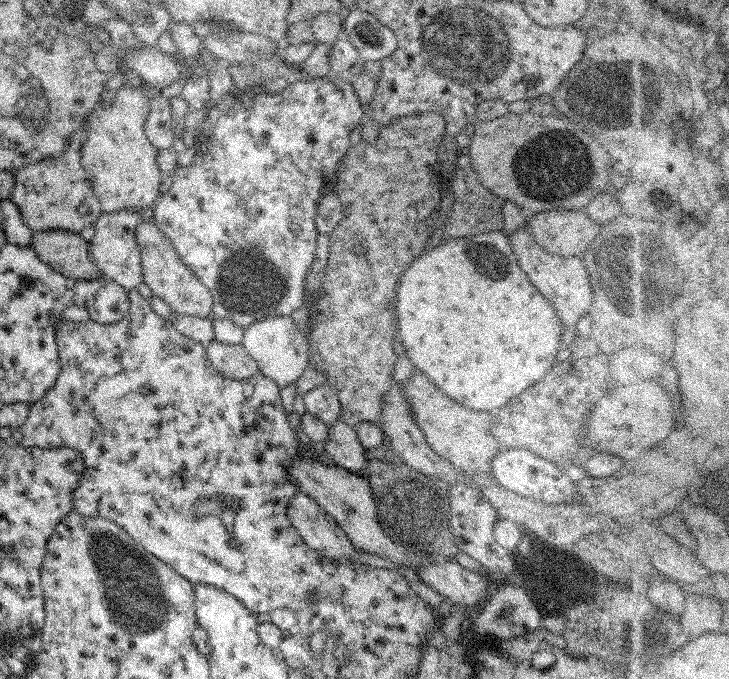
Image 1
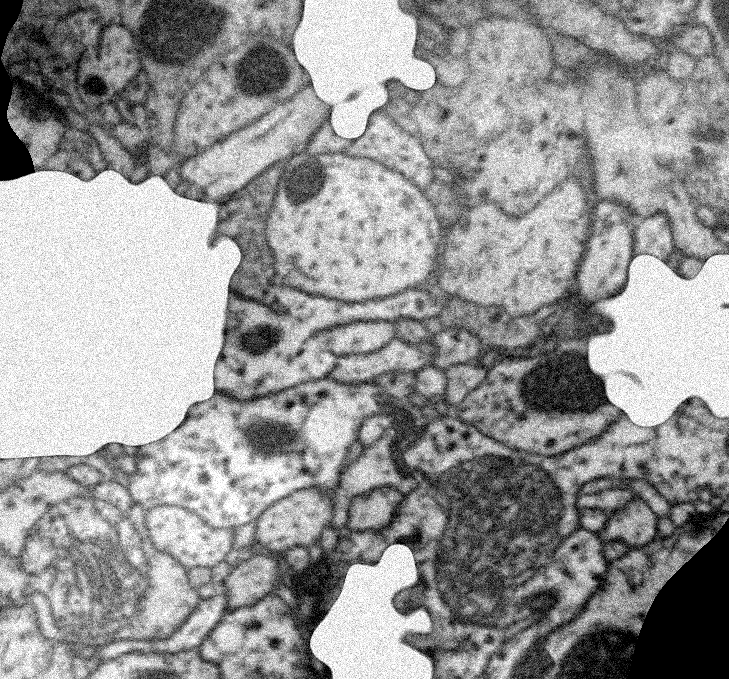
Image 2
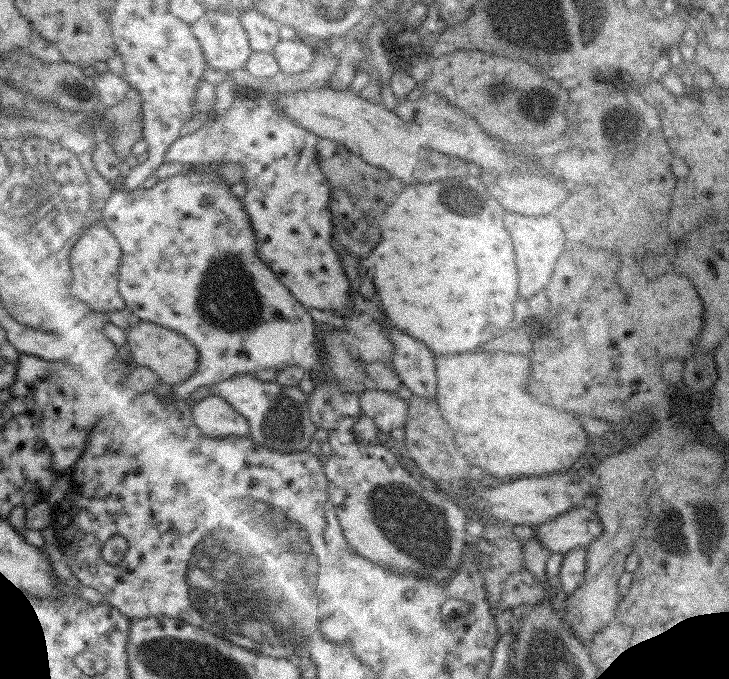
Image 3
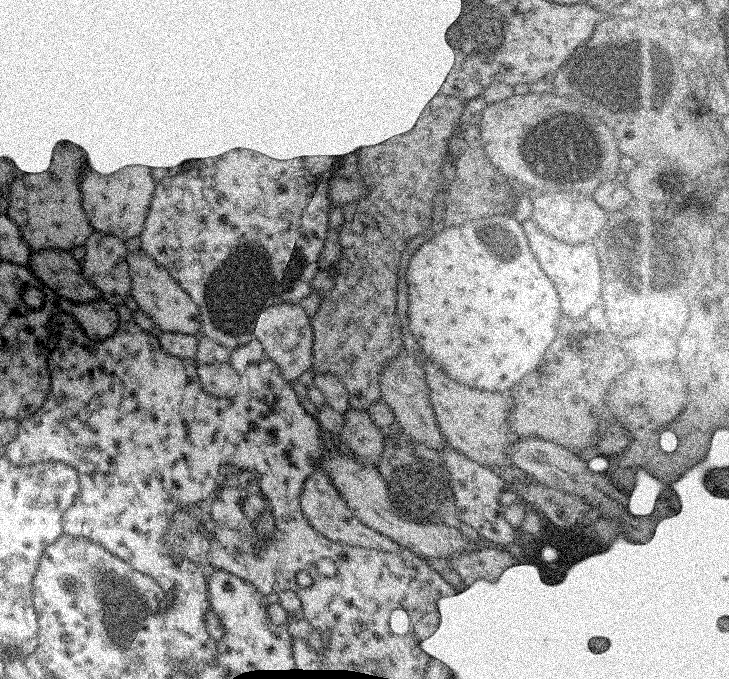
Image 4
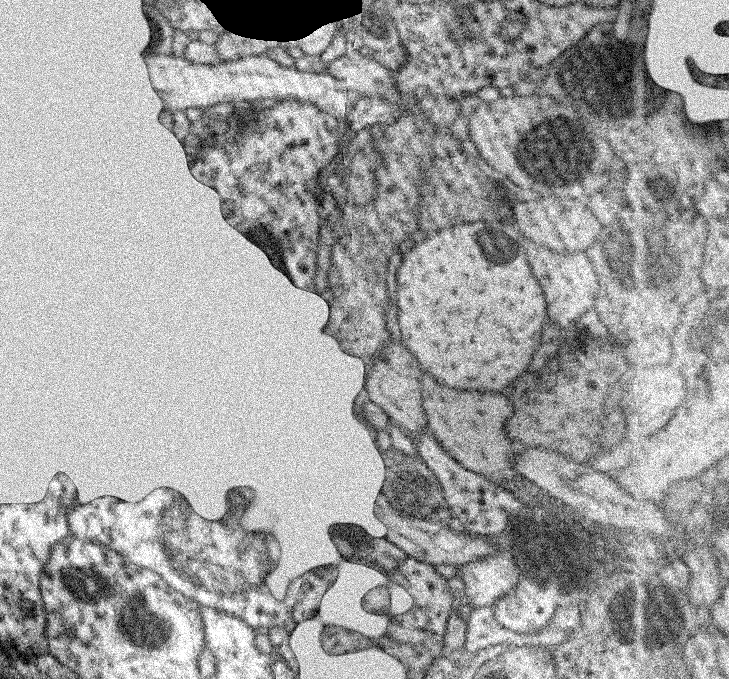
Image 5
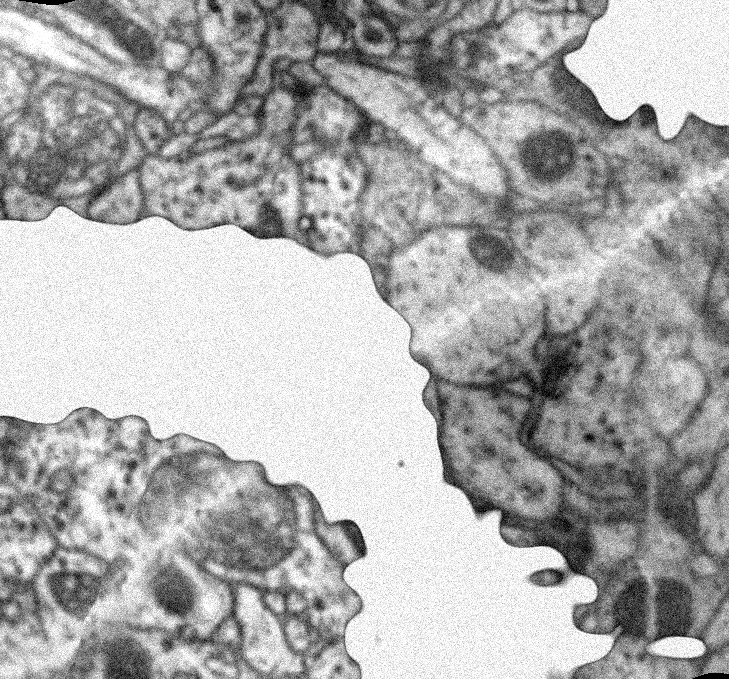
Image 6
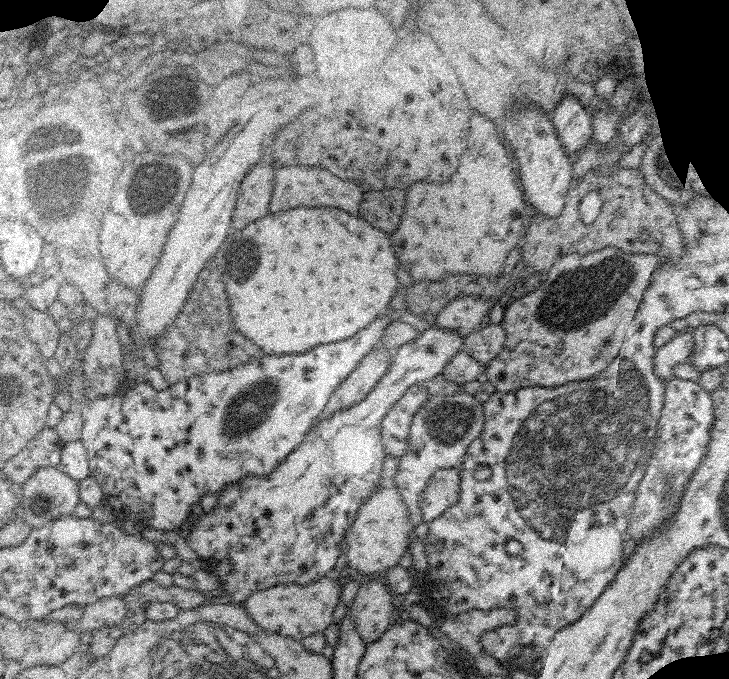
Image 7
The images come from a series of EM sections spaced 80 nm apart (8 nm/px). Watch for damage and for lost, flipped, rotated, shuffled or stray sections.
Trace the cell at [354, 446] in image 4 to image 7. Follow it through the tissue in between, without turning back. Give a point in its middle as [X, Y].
[465, 315]

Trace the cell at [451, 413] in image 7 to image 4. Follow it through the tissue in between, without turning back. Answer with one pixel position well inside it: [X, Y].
[285, 331]

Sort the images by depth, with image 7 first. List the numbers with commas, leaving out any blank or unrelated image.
7, 2, 3, 6, 5, 4, 1

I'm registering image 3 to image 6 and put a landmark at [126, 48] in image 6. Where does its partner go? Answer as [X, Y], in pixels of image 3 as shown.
[65, 96]

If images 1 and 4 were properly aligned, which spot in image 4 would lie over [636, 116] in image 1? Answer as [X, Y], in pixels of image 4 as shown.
[645, 98]

